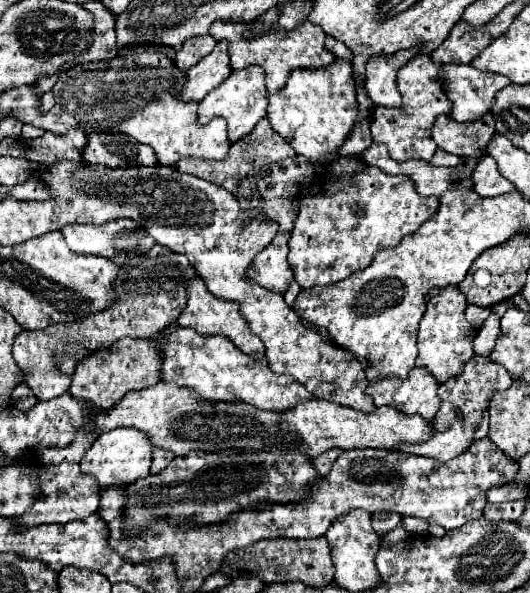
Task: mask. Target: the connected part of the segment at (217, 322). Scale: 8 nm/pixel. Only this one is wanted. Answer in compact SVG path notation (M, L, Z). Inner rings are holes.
M195 276L191 280L191 286L187 286L187 306L183 308L177 324L179 326L195 328L199 334L225 334L235 344L235 348L243 350L251 358L263 358L265 356L265 346L263 346L263 342L261 342L259 336L251 334L251 330L247 326L247 320L239 312L239 302L229 302L229 300L215 298L207 290L205 282L199 276Z

